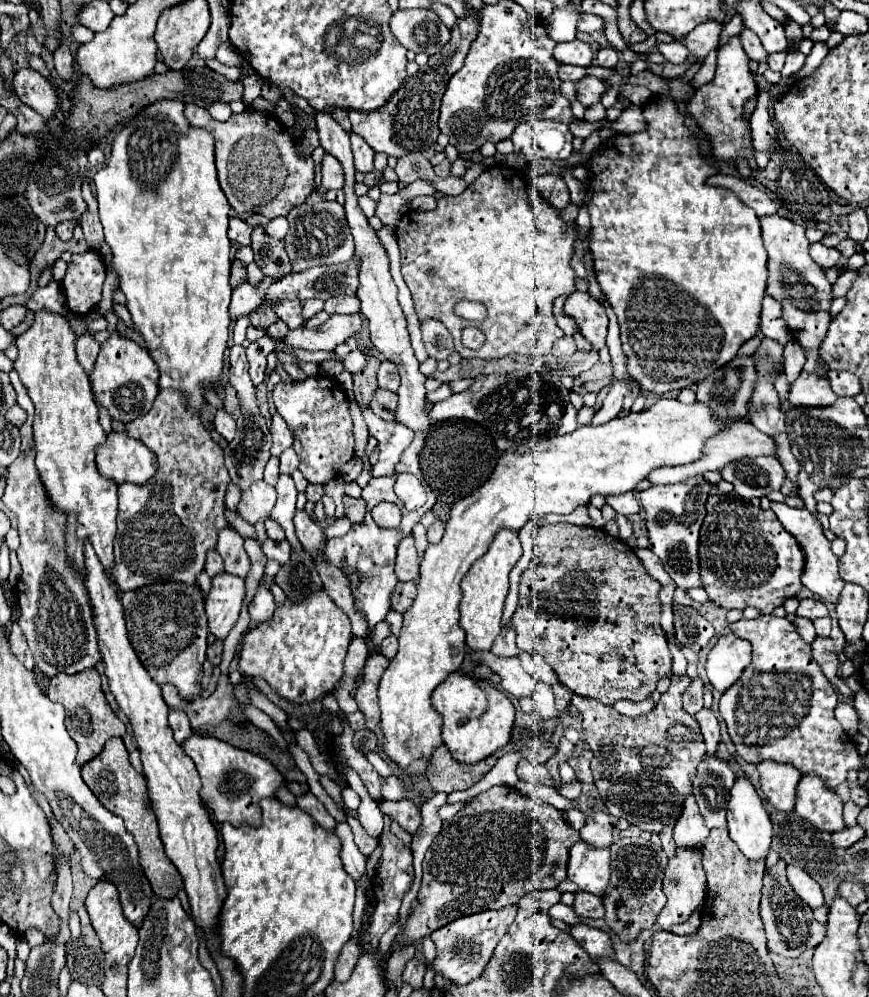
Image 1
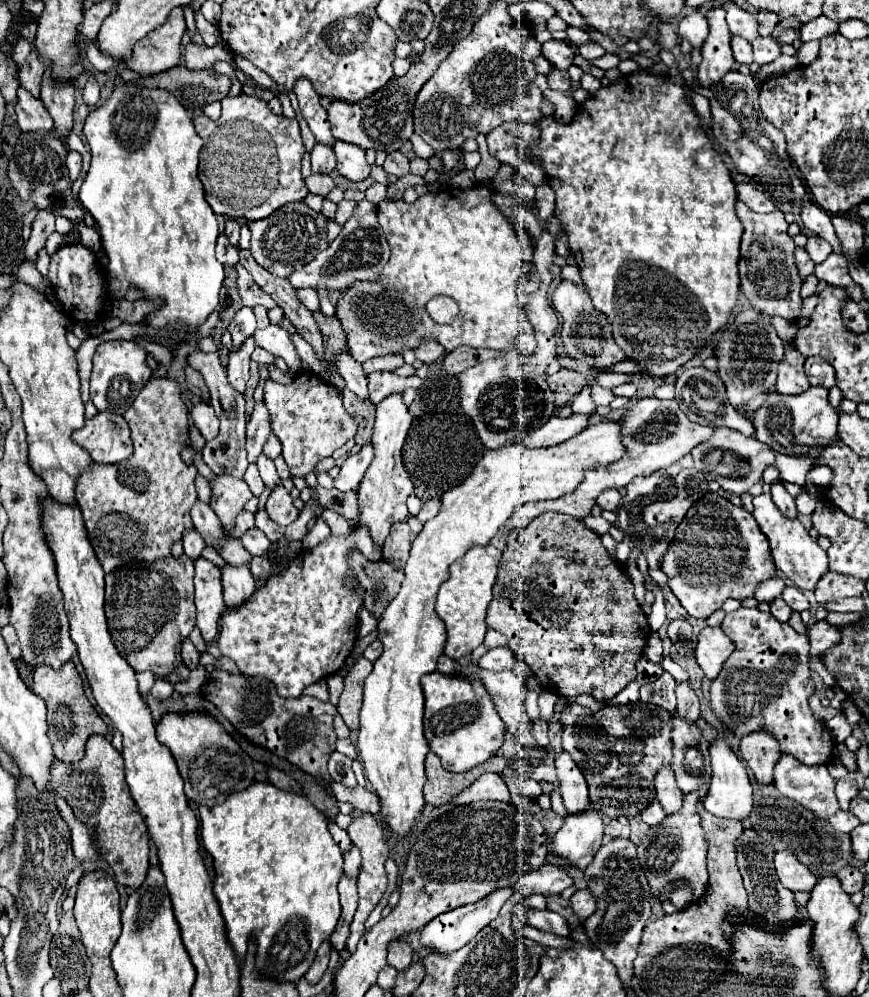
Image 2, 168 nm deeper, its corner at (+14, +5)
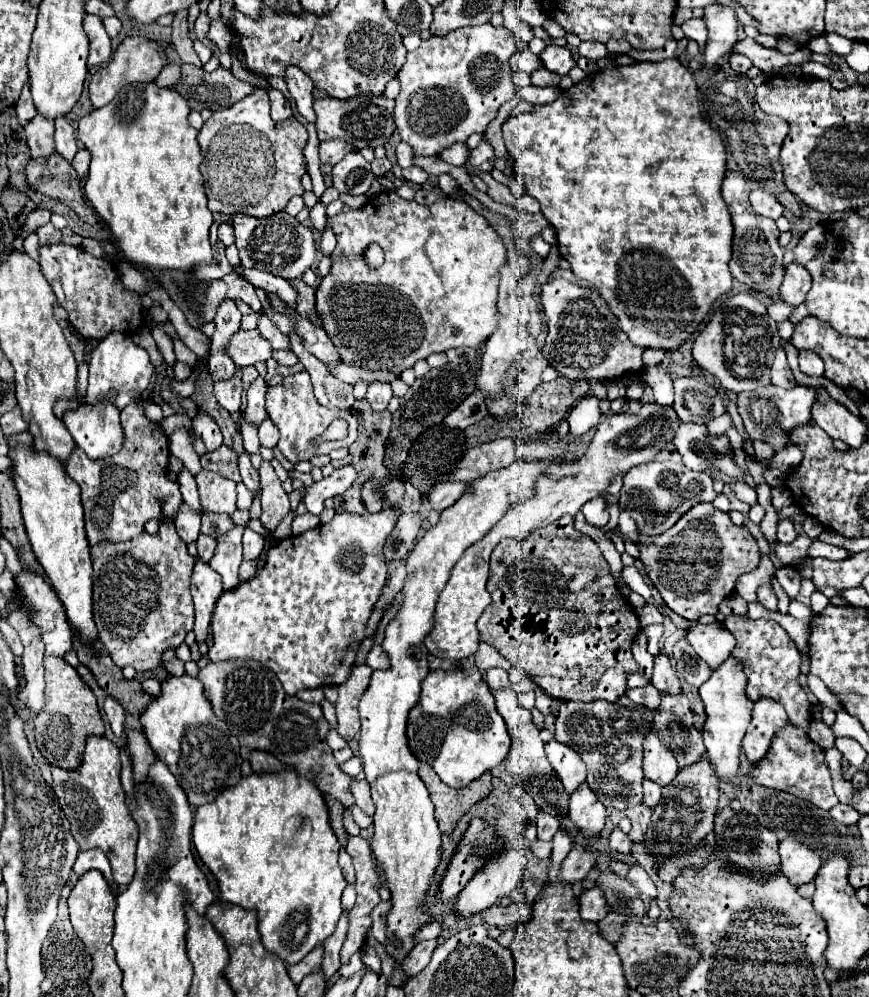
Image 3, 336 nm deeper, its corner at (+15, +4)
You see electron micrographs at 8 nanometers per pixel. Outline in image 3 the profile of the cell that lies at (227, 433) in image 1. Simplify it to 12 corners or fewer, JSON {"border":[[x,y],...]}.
{"border":[[198,411],[192,427],[206,449],[222,445],[220,427],[208,413]]}

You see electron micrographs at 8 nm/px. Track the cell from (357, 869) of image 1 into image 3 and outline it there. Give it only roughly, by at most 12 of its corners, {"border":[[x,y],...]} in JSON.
{"border":[[348,911],[322,943],[322,971],[330,979],[340,969],[340,949],[348,931]]}

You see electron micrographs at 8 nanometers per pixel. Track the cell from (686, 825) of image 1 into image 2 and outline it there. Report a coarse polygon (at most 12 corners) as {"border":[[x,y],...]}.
{"border":[[663,766],[655,778],[655,794],[665,814],[681,808],[683,792],[671,766]]}

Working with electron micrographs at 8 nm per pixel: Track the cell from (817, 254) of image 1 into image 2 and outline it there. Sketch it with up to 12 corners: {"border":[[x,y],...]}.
{"border":[[796,247],[795,262],[801,282],[814,273],[815,264],[804,247]]}

